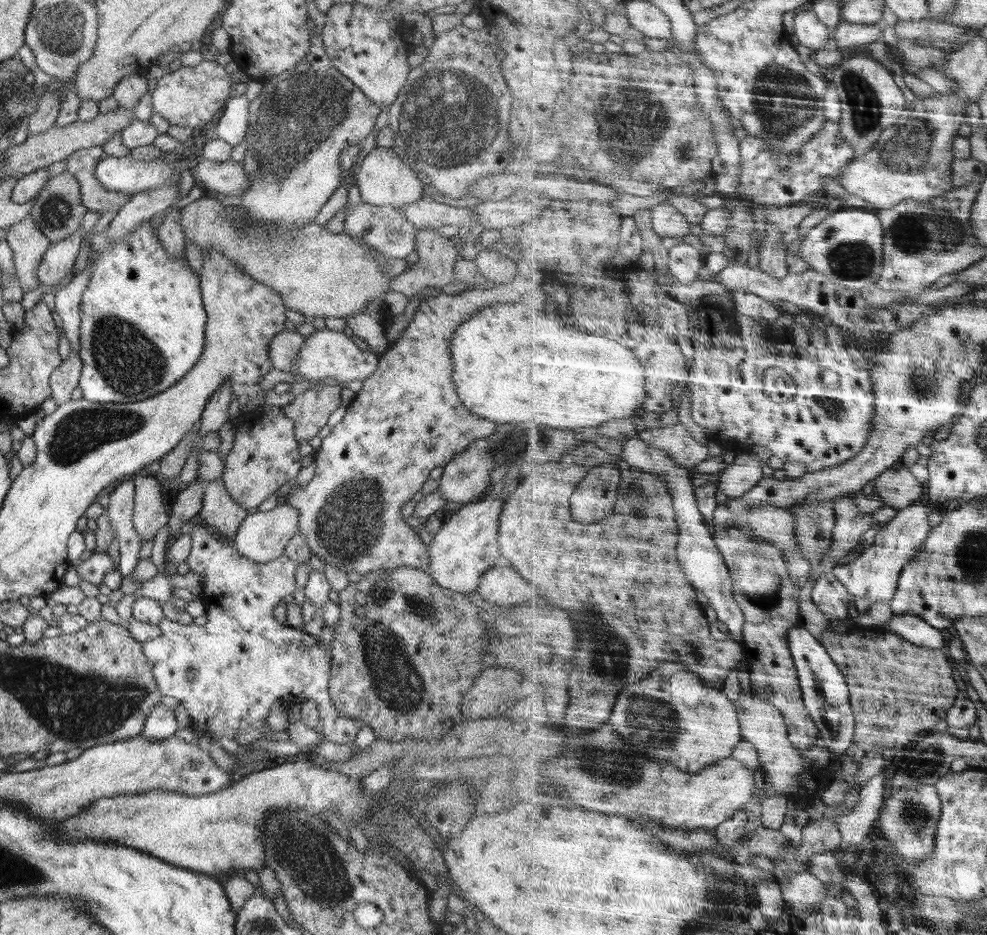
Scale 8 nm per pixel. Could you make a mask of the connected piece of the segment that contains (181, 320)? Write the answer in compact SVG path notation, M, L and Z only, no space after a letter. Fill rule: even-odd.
M148 219L122 241L112 241L105 231L88 232L83 239L92 248L88 260L92 262L92 275L79 307L82 398L101 403L146 400L179 382L202 355L207 313L203 308L200 275L192 270L186 256L174 259L168 255Z

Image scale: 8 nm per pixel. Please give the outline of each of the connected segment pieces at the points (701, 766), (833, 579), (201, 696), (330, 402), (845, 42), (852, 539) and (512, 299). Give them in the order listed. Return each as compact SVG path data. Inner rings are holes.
M672 661L662 663L640 683L628 685L620 693L609 722L634 750L694 774L732 757L734 748L744 740L736 702L702 675Z
M833 570L823 573L813 591L814 602L829 616L845 619L850 610L852 594Z
M196 520L190 534L192 538L192 546L189 557L187 558L187 563L190 565L192 571L196 572L196 574L202 574L202 578L204 578L202 587L204 598L202 598L202 600L207 608L208 621L203 625L195 623L182 624L180 622L173 622L164 617L157 624L161 630L160 636L148 639L146 642L142 643L144 656L146 656L148 666L150 666L154 680L156 680L156 686L158 686L158 690L161 691L161 694L176 698L179 704L182 704L182 706L186 708L186 712L188 712L188 716L190 716L193 725L207 737L228 736L228 738L233 739L236 738L236 735L240 730L256 730L256 728L260 728L261 724L266 724L266 718L268 718L268 714L270 714L270 708L274 708L274 706L282 706L282 708L285 708L285 706L290 706L290 704L294 704L294 702L304 703L304 700L314 700L317 709L319 710L319 717L321 718L320 731L326 740L336 744L356 744L356 734L358 734L358 731L362 728L363 724L358 720L343 717L338 714L338 711L330 698L329 680L331 656L326 644L318 636L309 634L304 628L295 629L285 623L276 621L276 618L274 618L274 608L280 604L280 600L291 599L293 593L297 590L295 574L297 572L298 564L292 561L286 554L280 555L278 558L263 564L250 561L250 559L244 557L244 555L236 549L234 542L219 536L199 520Z
M320 382L294 397L284 407L286 418L294 422L294 437L297 442L310 441L326 426L328 417L342 403L340 392L343 385L326 386Z
M842 22L833 28L834 45L843 51L851 53L856 46L872 44L872 42L876 42L880 37L884 38L886 29L883 22L874 25Z
M848 493L836 501L838 522L834 528L834 545L829 555L836 559L848 556L856 546L860 544L862 534L875 525L886 526L894 520L898 510L892 506L884 506L873 513L862 511L860 505L856 505L858 493Z
M530 274L522 279L516 278L510 283L497 283L482 289L465 289L458 295L446 295L444 292L441 292L438 296L427 295L425 299L418 303L414 318L410 320L410 324L408 324L406 330L402 332L400 339L396 340L396 344L394 344L392 348L388 348L388 350L379 355L377 370L363 382L362 391L358 391L353 401L347 406L346 414L342 418L342 421L336 426L333 426L330 434L322 440L322 446L320 446L320 449L314 454L316 469L313 479L311 479L306 486L292 488L287 494L286 503L300 511L297 531L300 531L300 533L306 537L310 550L314 552L322 562L330 563L347 573L351 570L355 570L361 576L372 571L394 570L402 565L422 569L422 571L428 573L428 561L430 561L428 546L422 544L422 540L420 540L418 536L418 531L404 522L405 520L401 514L402 505L412 499L414 494L422 488L424 482L428 480L432 469L438 466L444 467L450 460L454 459L458 454L461 454L472 442L491 436L495 431L496 425L495 422L490 422L490 420L486 420L486 418L471 413L468 407L462 403L462 399L458 397L458 393L456 393L457 386L455 386L453 380L454 364L451 360L451 344L449 343L453 340L457 329L461 325L464 325L466 321L470 321L474 317L474 314L477 314L486 306L495 303L516 303L528 298L548 298L550 291L551 289L548 281L543 276L539 274Z

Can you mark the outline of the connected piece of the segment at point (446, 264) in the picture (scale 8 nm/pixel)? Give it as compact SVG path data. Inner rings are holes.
M417 229L416 230L416 248L419 255L418 263L407 268L405 271L390 281L390 288L397 290L400 294L411 298L415 294L426 289L428 286L443 288L452 284L454 279L454 262L458 258L458 248L452 242L452 239L443 237L434 229Z

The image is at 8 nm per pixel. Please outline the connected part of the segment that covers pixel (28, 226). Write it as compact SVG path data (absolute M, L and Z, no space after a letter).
M24 218L8 227L6 240L13 251L16 276L23 292L36 290L40 286L38 266L46 250L50 248L50 240L34 224L32 218Z

